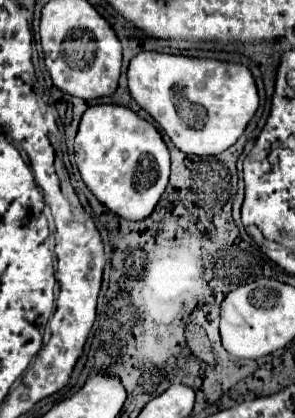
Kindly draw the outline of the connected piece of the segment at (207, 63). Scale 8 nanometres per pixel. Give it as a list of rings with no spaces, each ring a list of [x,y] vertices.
[[[140,53],[128,67],[128,89],[134,101],[166,131],[186,155],[214,157],[232,147],[258,109],[258,91],[244,65],[182,55]]]

